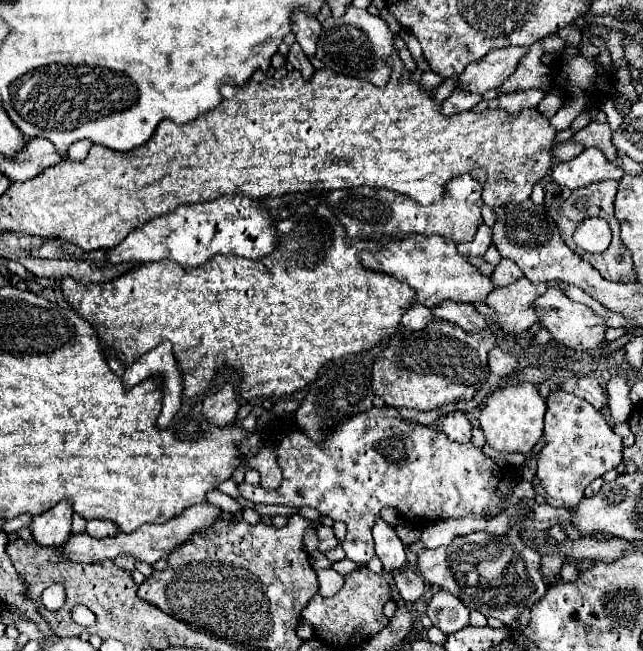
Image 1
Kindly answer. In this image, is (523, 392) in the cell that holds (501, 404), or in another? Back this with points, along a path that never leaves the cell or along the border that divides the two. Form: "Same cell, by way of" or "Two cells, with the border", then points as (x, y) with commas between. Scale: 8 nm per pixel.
Same cell, by way of (512, 399)

